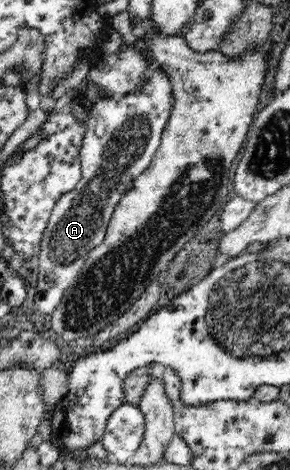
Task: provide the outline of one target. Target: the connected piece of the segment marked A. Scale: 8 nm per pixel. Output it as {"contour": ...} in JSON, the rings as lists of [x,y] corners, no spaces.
{"contour":[[[163,70],[153,71],[140,92],[104,98],[91,104],[87,131],[80,149],[82,178],[55,204],[37,255],[37,315],[48,319],[55,313],[67,289],[79,278],[89,253],[103,243],[115,205],[133,187],[137,176],[149,167],[173,104],[171,80]]]}

